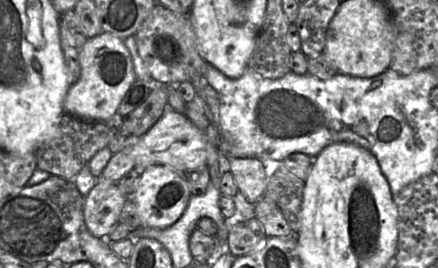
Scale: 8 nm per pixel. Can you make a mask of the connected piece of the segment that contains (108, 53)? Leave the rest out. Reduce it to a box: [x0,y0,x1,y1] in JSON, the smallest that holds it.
[64,32,136,122]

